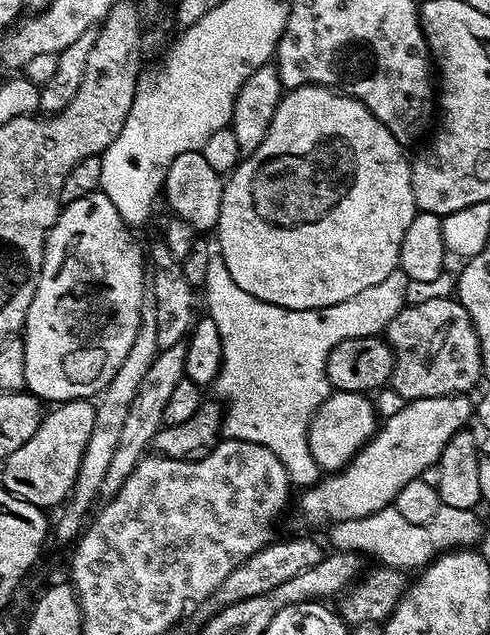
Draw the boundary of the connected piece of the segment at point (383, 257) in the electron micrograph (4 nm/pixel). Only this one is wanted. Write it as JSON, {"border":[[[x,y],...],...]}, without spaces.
{"border":[[[304,84],[298,88],[288,89],[275,110],[275,118],[271,118],[271,130],[267,130],[267,138],[259,142],[259,150],[248,153],[241,163],[228,173],[224,181],[225,189],[215,235],[217,244],[221,247],[218,248],[219,254],[224,258],[231,278],[235,278],[235,286],[275,306],[291,310],[311,310],[335,306],[335,302],[347,302],[347,298],[367,290],[367,286],[383,282],[387,274],[398,271],[403,234],[419,211],[413,197],[411,164],[408,159],[405,161],[405,152],[406,149],[394,138],[391,130],[387,130],[387,126],[383,126],[383,122],[379,122],[379,118],[375,118],[375,114],[371,114],[371,110],[367,110],[367,106],[354,96],[346,96],[344,92],[323,84]]]}

